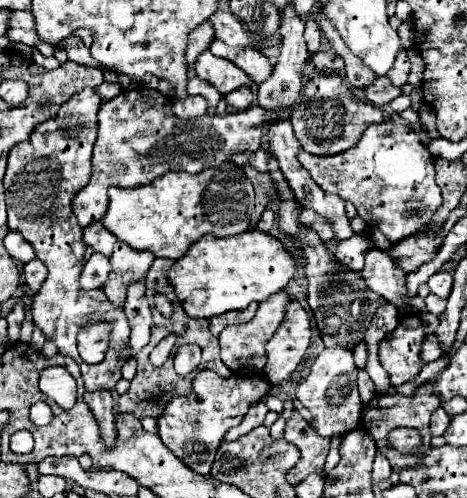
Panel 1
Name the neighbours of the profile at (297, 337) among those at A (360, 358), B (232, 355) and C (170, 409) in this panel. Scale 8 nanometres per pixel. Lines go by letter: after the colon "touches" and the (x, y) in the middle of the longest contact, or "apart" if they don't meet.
A: apart
B: touches (272, 336)
C: touches (268, 379)

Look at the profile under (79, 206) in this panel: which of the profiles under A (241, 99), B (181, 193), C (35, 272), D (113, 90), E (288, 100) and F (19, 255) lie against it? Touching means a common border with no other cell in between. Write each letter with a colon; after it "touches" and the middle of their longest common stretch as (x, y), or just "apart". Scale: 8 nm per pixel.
A: touches (245, 108)
B: touches (153, 180)
C: apart
D: touches (114, 97)
E: touches (262, 107)
F: apart

